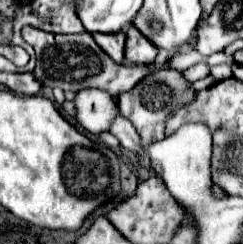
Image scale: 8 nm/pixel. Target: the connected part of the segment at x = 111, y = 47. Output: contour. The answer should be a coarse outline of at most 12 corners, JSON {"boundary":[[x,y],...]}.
{"boundary":[[124,32],[94,34],[98,46],[124,64]]}

